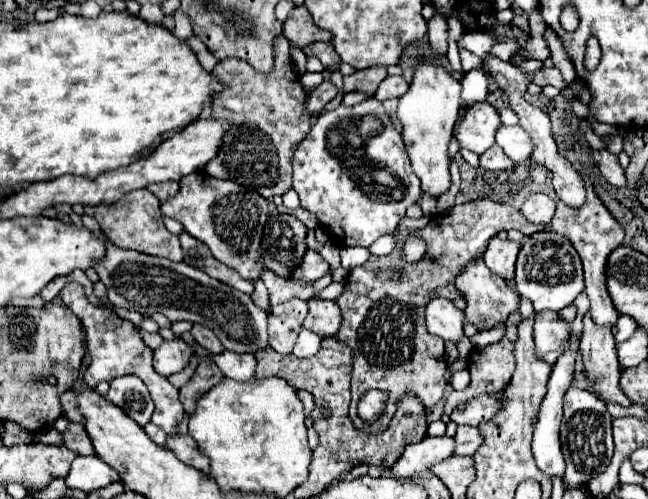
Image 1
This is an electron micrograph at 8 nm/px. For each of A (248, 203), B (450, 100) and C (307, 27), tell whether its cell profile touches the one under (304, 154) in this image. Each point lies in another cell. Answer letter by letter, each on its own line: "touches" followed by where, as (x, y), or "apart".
A: apart
B: touches (409, 162)
C: apart

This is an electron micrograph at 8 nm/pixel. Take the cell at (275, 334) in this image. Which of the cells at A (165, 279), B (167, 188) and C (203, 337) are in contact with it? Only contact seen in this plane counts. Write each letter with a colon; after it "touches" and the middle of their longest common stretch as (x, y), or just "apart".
A: touches (267, 330)
B: apart
C: apart

